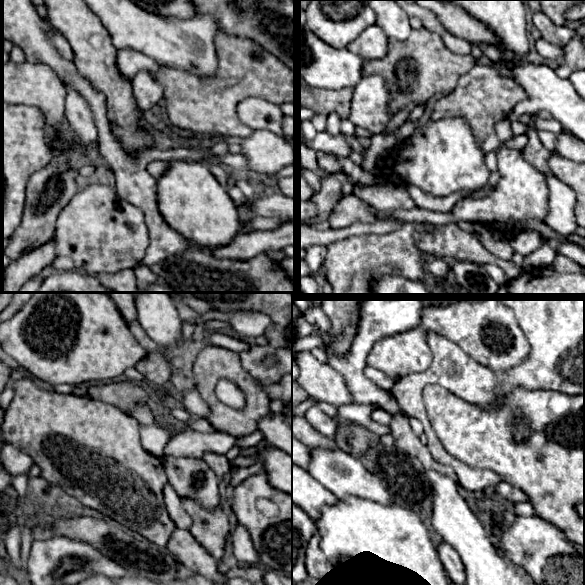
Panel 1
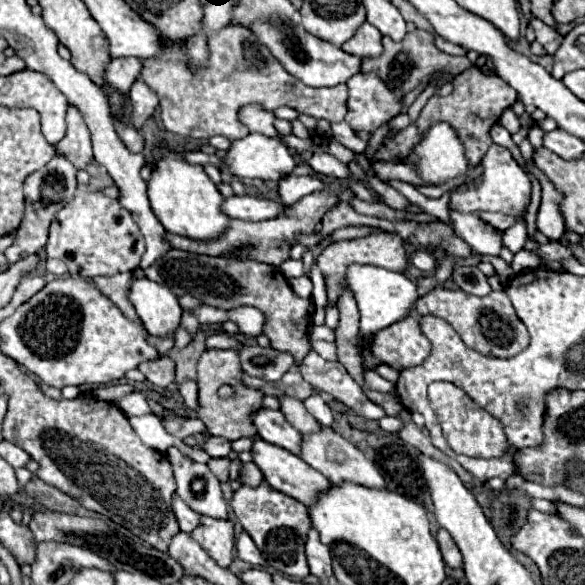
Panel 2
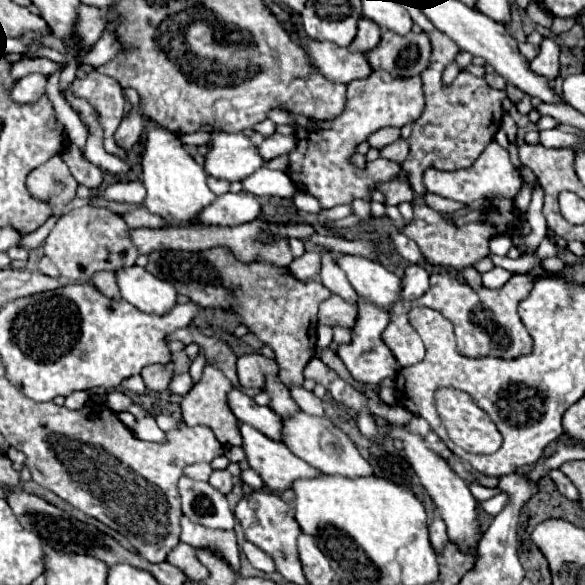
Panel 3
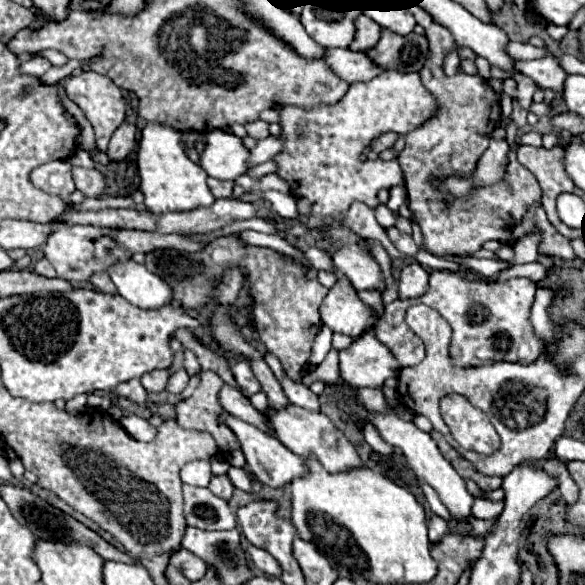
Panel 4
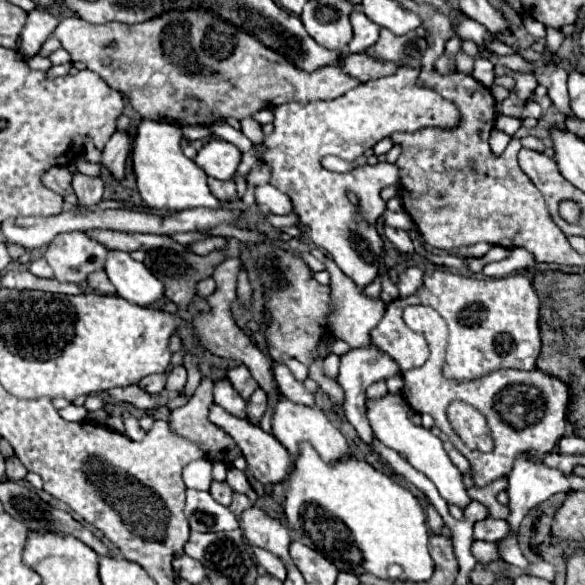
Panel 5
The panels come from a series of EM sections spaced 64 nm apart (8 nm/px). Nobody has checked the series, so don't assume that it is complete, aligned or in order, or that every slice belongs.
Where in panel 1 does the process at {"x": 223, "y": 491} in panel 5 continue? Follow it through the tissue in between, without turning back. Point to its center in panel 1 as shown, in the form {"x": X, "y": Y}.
{"x": 220, "y": 465}

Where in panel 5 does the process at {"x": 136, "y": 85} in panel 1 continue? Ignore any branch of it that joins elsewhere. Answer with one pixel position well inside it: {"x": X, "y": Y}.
{"x": 114, "y": 157}

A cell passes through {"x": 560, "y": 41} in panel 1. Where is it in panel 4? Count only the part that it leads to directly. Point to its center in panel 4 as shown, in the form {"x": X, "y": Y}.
{"x": 546, "y": 73}

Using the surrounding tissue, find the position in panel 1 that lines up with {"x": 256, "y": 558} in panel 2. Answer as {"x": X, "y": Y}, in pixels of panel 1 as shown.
{"x": 254, "y": 559}

